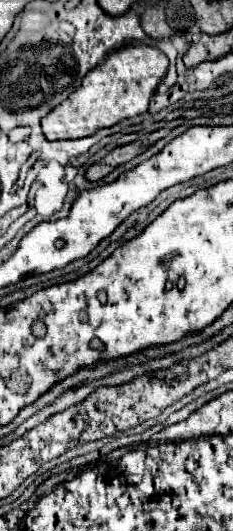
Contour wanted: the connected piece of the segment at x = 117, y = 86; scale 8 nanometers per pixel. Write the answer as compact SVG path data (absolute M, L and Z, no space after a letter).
M145 43L125 45L113 51L101 65L93 67L93 71L85 75L83 85L71 97L67 97L41 119L45 137L49 141L79 139L93 135L103 127L111 127L123 119L145 113L149 107L149 99L155 93L167 67L169 59L163 55L163 51Z

